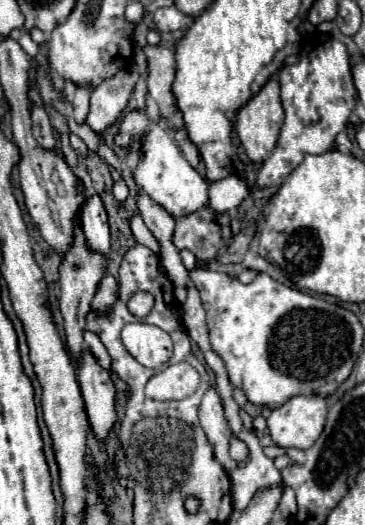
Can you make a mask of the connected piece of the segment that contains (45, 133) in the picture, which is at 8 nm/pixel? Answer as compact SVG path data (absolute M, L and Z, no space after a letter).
M34 105L30 113L32 113L32 133L34 133L34 139L40 143L40 147L44 147L46 151L52 151L56 147L56 137L54 137L54 131L52 131L52 125L48 121L46 111Z

